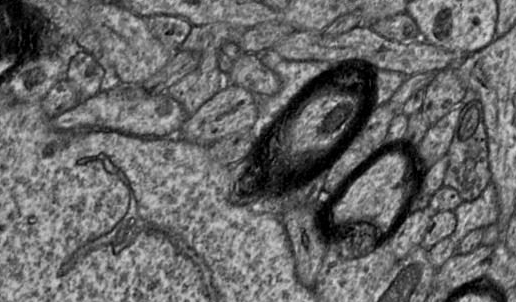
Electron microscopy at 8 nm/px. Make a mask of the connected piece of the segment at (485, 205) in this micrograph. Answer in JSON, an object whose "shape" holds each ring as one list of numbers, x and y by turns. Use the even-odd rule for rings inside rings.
{"shape":[[490,182,477,199,470,202,463,201,454,213,457,222,450,238,458,246,472,230,484,229,497,222,499,206,494,184]]}

